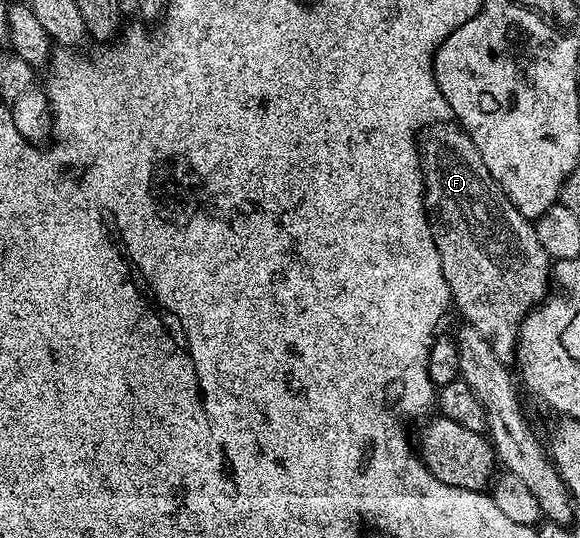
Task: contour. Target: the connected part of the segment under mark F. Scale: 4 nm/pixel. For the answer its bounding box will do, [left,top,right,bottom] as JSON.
[418,121,552,362]

